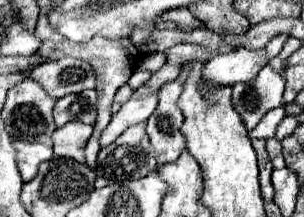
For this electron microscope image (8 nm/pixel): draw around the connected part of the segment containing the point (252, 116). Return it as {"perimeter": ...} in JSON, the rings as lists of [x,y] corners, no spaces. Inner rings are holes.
{"perimeter":[[[265,65],[253,81],[233,85],[233,107],[247,129],[253,129],[267,111],[283,105],[283,89],[283,75],[275,73],[269,65]]]}

